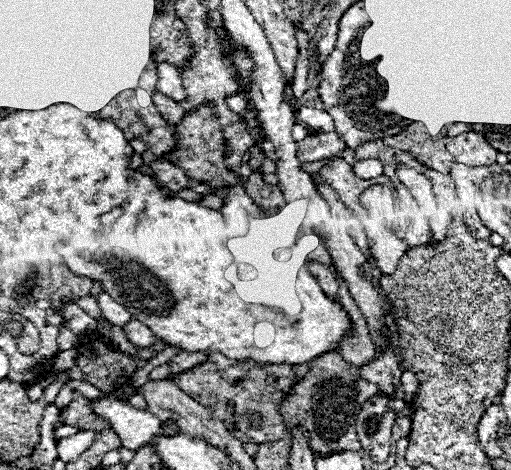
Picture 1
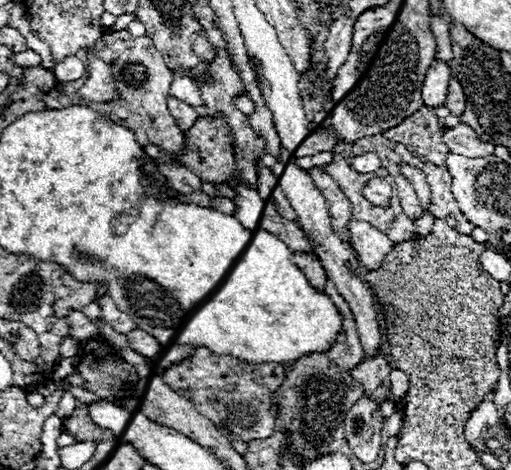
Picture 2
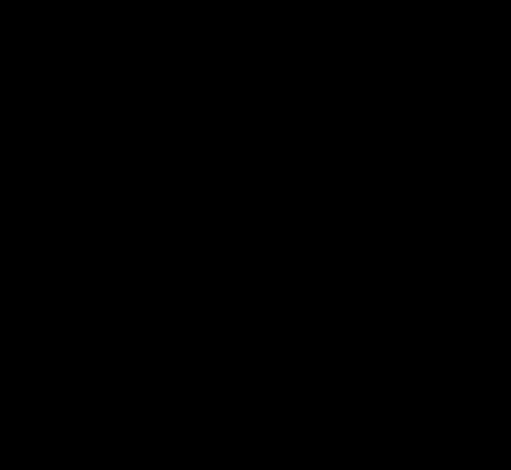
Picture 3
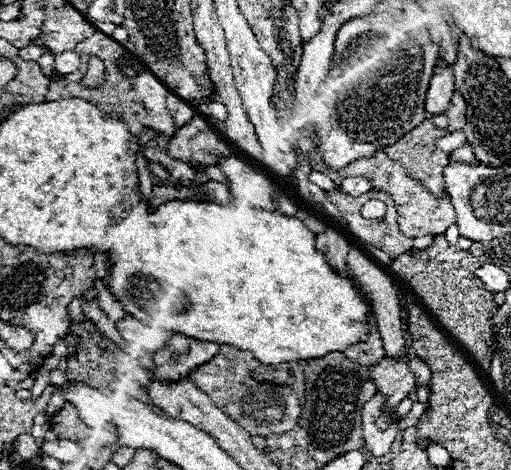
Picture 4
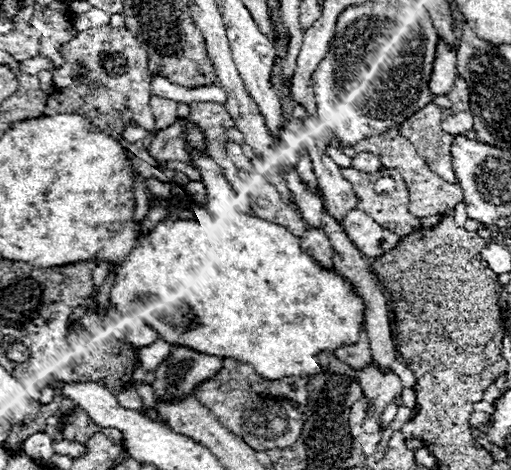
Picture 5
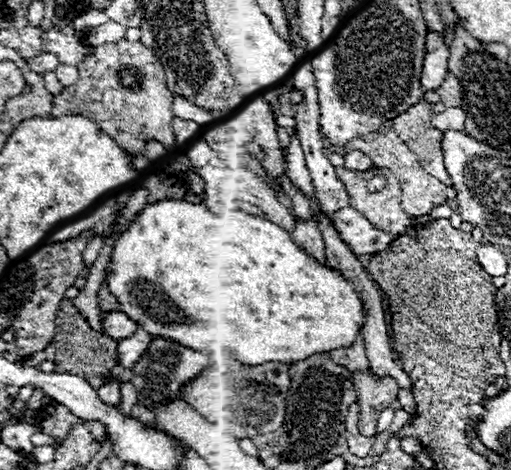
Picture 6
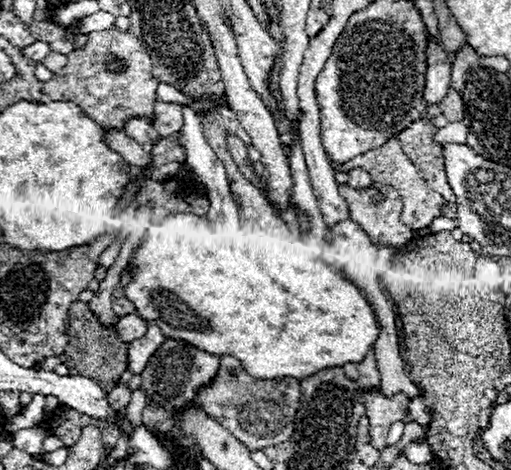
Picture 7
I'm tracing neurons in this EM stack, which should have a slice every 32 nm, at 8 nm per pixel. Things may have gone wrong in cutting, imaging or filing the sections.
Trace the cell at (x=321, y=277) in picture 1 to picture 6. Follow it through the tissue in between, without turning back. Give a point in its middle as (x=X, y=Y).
(x=307, y=235)

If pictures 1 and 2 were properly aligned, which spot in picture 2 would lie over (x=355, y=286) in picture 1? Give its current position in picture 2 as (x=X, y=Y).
(x=342, y=282)

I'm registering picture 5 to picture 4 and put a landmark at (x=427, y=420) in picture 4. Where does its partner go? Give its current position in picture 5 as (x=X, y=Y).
(x=411, y=424)

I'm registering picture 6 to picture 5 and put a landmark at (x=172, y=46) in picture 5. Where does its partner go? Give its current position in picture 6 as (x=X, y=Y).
(x=191, y=63)

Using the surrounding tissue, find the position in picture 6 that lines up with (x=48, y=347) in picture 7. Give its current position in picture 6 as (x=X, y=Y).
(x=34, y=342)

